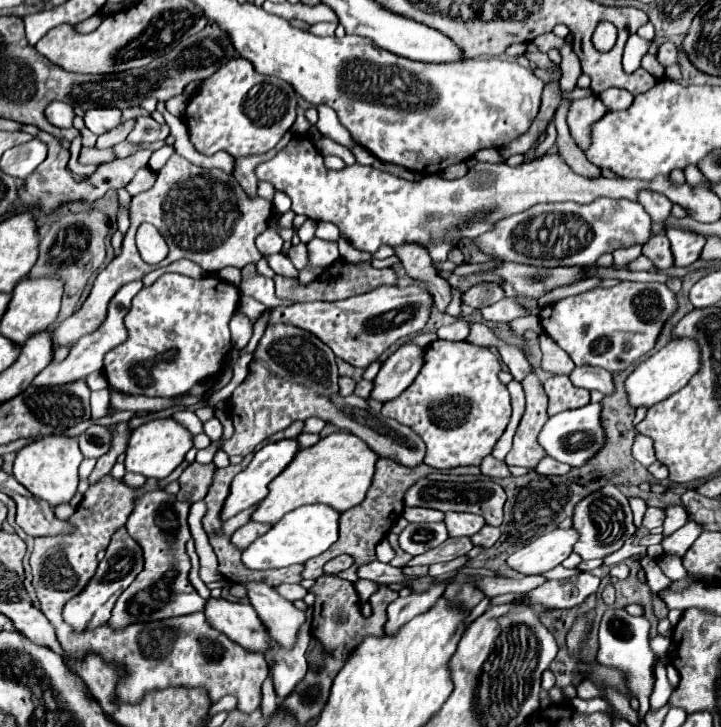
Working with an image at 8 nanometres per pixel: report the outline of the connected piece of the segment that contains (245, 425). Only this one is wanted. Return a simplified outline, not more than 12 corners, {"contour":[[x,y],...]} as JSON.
{"contour":[[266,327],[234,389],[230,457],[320,417],[380,457],[418,467],[414,431],[338,395],[332,349]]}

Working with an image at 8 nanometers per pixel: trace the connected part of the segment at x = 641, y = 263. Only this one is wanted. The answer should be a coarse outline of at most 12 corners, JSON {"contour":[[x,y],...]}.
{"contour":[[640,255],[630,263],[630,271],[656,271],[650,259]]}

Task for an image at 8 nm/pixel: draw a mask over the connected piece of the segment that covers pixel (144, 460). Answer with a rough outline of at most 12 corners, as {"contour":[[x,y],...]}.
{"contour":[[174,417],[130,433],[126,471],[164,479],[192,449]]}

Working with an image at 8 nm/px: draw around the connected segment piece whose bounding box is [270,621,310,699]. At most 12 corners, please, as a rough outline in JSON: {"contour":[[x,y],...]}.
{"contour":[[310,623],[290,651],[276,649],[270,675],[278,699],[306,675]]}

